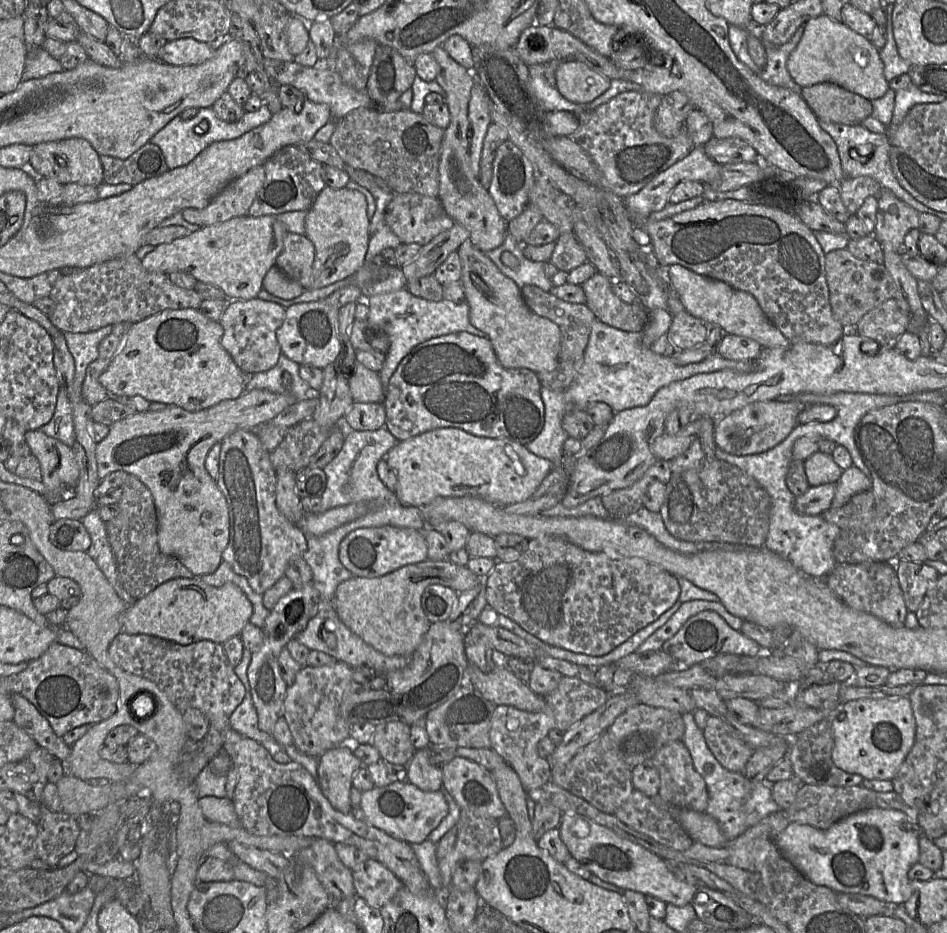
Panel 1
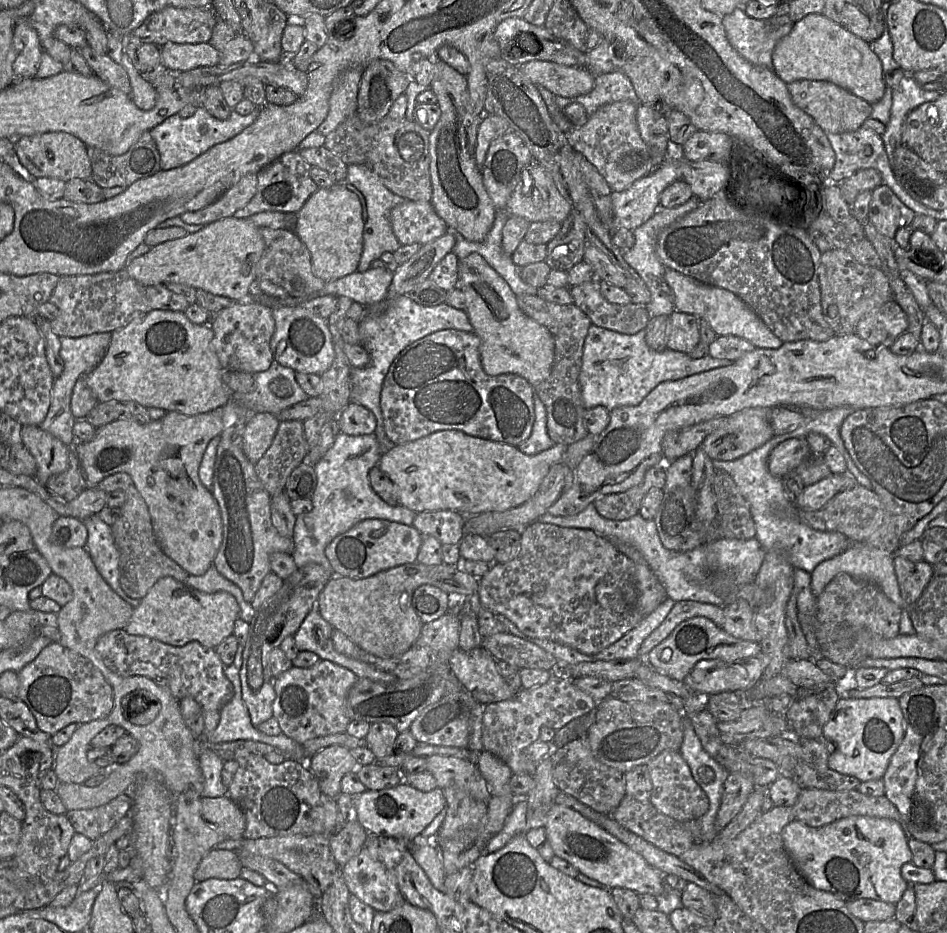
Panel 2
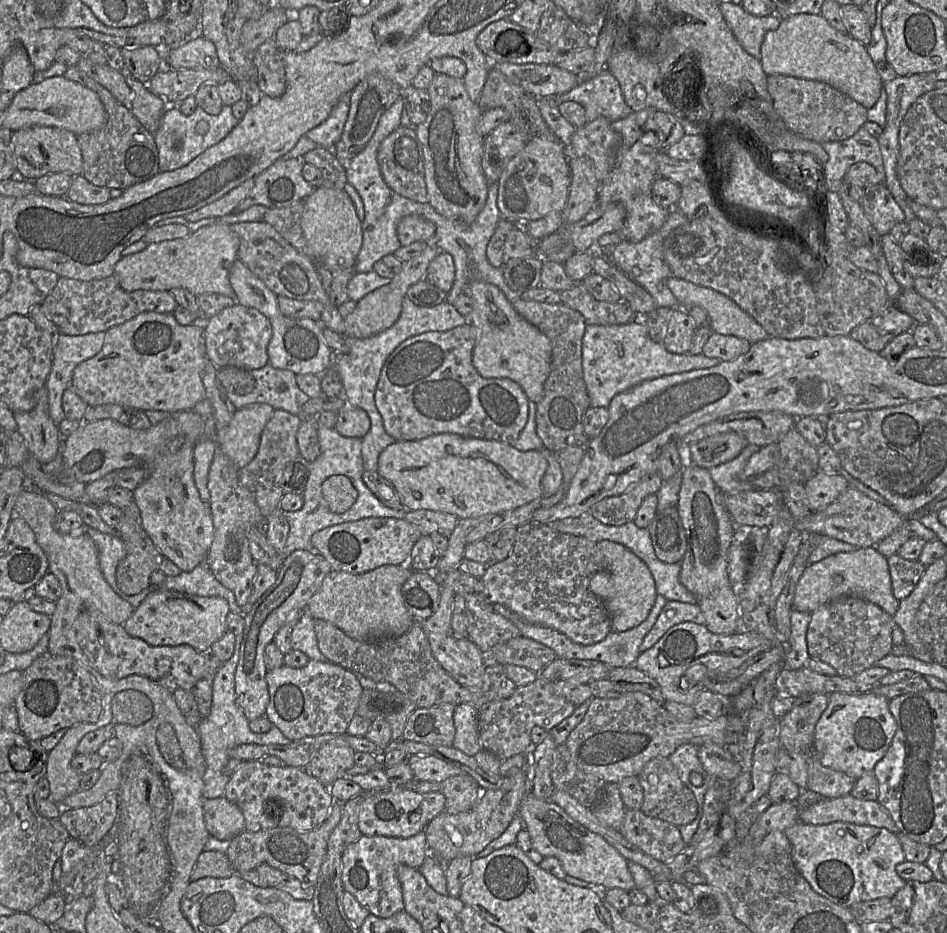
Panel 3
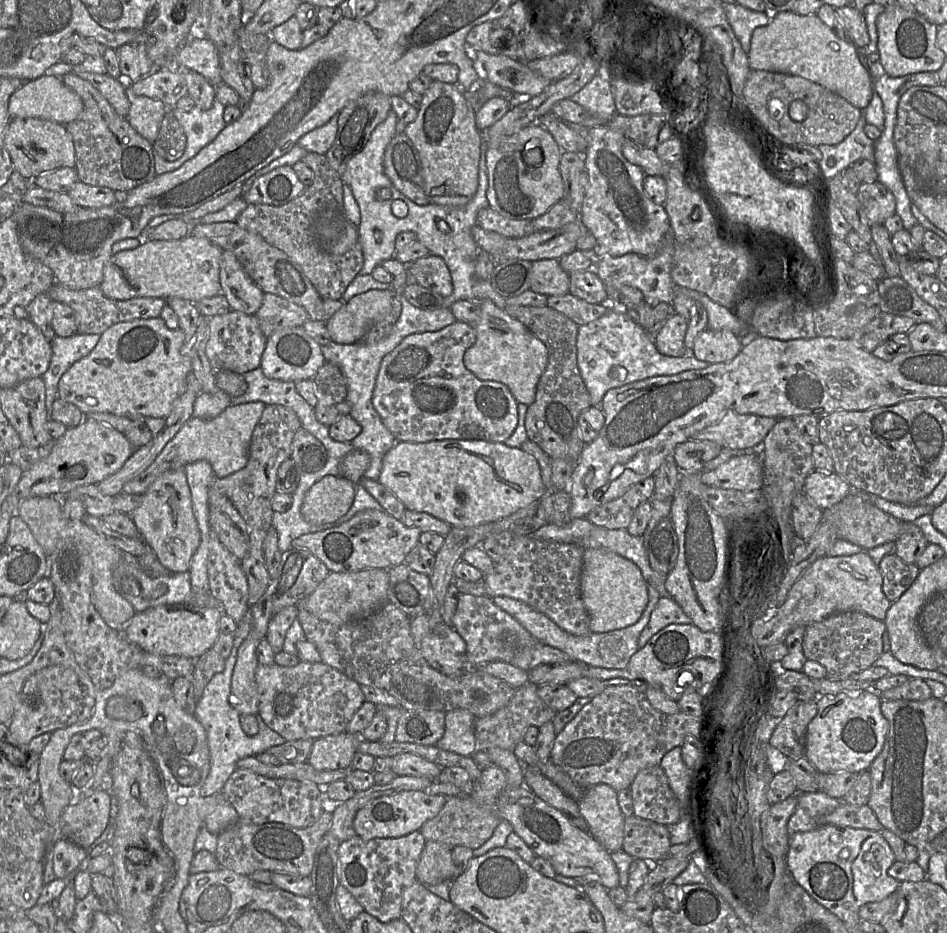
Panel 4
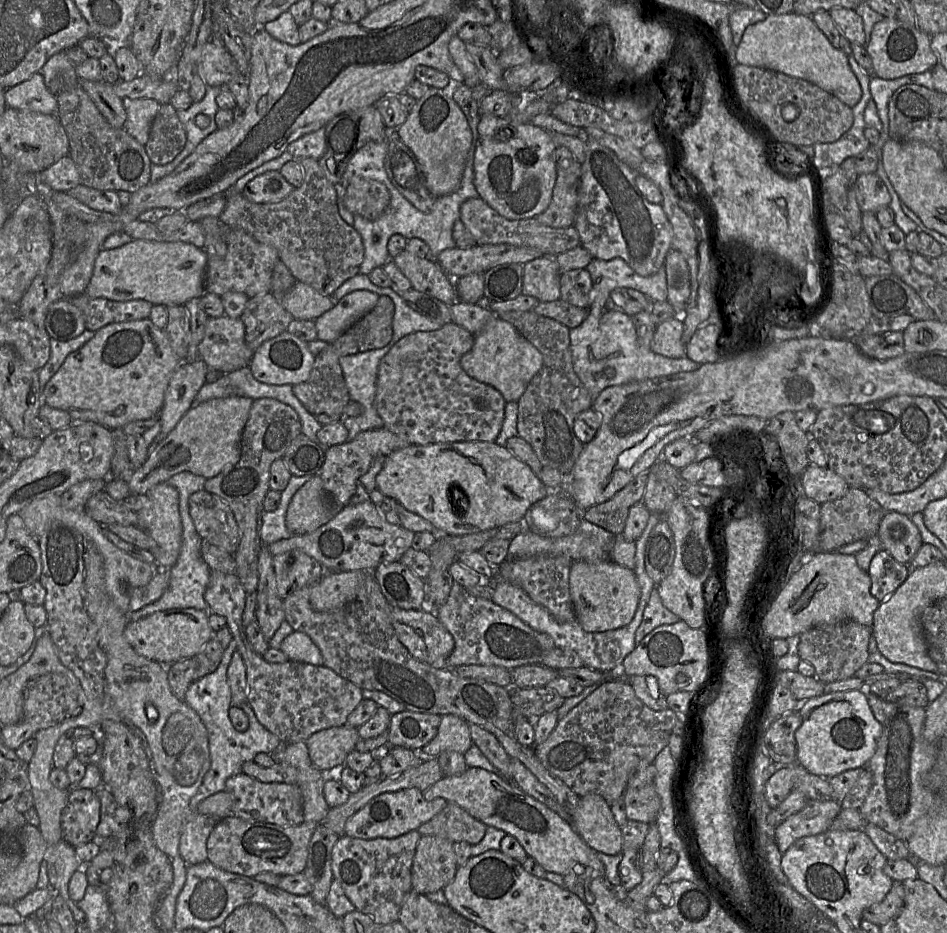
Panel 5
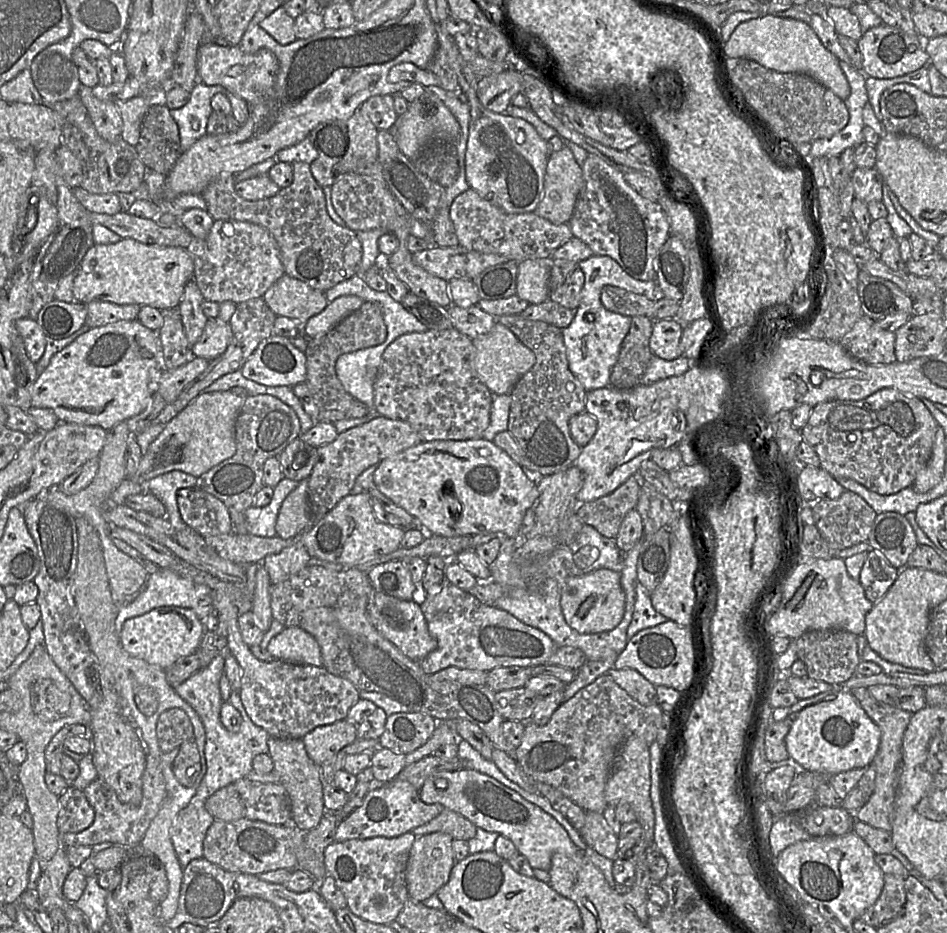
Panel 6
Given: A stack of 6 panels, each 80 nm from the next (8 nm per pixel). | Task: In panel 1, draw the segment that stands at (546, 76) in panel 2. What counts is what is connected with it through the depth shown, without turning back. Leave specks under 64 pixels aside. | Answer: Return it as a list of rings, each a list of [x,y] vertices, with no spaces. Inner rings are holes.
[[[564,60],[555,70],[554,84],[567,100],[587,104],[602,95],[611,79],[583,62]]]

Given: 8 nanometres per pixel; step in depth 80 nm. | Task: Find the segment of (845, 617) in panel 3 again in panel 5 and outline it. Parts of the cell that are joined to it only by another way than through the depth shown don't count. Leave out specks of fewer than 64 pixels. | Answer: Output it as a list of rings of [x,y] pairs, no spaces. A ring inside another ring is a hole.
[[[841,621],[832,625],[821,625],[800,635],[798,653],[801,660],[809,662],[815,669],[815,676],[823,683],[835,682],[853,677],[857,670],[868,663],[871,627],[855,621]]]

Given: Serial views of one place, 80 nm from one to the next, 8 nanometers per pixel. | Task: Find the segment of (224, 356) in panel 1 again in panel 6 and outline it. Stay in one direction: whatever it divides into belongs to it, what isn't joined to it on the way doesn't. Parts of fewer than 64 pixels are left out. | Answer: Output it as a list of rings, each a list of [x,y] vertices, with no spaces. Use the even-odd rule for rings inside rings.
[[[137,319],[117,321],[89,329],[56,353],[31,388],[31,406],[53,410],[60,423],[98,426],[109,431],[119,422],[128,420],[147,407],[153,392],[158,391],[159,377],[164,371],[158,331],[145,327]]]

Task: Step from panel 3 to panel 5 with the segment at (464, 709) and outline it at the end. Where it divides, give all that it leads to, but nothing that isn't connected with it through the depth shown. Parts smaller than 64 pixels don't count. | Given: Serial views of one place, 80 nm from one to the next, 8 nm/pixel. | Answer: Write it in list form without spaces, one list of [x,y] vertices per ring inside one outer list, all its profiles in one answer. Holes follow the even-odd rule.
[[[443,715],[436,737],[419,751],[421,757],[436,758],[447,750],[464,754],[473,745],[469,726],[456,715]]]

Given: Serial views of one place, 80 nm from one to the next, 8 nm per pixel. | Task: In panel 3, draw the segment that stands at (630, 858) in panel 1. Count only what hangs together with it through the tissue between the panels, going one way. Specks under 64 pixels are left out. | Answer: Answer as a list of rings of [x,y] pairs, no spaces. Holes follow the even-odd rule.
[[[526,794],[520,803],[518,815],[530,835],[532,847],[543,857],[557,858],[567,875],[603,885],[607,889],[621,888],[629,892],[636,888],[628,860],[603,837],[579,824],[557,804]]]

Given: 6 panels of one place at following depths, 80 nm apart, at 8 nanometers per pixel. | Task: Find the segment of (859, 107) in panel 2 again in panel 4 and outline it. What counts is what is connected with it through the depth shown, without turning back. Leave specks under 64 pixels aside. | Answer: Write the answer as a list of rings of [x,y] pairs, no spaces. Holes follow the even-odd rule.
[[[764,70],[750,71],[741,100],[785,146],[839,144],[855,129],[862,115],[861,109],[817,83],[800,76]]]

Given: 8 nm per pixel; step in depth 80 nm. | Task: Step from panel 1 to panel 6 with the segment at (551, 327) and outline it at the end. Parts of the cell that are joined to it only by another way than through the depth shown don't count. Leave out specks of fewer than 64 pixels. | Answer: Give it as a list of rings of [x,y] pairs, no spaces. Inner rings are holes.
[[[496,322],[492,330],[473,342],[472,374],[485,385],[492,394],[510,395],[519,379],[535,364],[534,353],[523,345],[505,326]]]

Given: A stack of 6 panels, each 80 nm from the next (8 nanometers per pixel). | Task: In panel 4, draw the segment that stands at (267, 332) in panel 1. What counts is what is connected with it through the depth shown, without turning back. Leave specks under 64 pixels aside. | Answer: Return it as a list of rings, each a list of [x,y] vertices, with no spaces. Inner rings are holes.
[[[230,310],[227,313],[210,317],[208,329],[205,353],[214,370],[229,370],[244,374],[259,368],[267,337],[262,333],[254,314]]]

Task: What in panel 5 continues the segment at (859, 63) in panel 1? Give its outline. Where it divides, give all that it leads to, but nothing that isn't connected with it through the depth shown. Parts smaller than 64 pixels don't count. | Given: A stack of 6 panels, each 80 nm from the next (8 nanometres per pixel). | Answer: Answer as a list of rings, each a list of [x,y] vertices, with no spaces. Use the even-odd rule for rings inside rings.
[[[795,12],[768,15],[765,20],[749,25],[737,46],[736,60],[739,64],[804,79],[831,93],[851,108],[862,96],[860,84],[849,66],[847,55],[829,42],[808,15]]]

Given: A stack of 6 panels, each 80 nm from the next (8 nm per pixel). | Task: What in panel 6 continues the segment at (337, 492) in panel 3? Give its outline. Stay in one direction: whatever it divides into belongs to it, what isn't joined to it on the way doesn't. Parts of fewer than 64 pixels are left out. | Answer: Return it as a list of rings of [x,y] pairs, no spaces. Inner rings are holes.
[[[303,479],[301,482],[299,482],[299,486],[288,494],[288,496],[285,498],[281,505],[275,526],[276,535],[282,539],[291,539],[303,534],[313,525],[314,525],[313,512],[311,504],[308,499],[308,479]]]

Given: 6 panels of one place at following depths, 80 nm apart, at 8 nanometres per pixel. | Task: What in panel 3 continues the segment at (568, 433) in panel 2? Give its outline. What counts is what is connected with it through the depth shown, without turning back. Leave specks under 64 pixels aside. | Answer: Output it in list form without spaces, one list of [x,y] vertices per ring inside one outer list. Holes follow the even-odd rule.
[[[518,299],[513,301],[514,310],[535,326],[551,342],[552,358],[550,373],[543,385],[541,400],[536,404],[536,433],[547,450],[558,453],[571,446],[586,446],[582,419],[590,407],[590,399],[582,372],[582,338],[587,324],[577,311],[563,304],[546,304]]]

